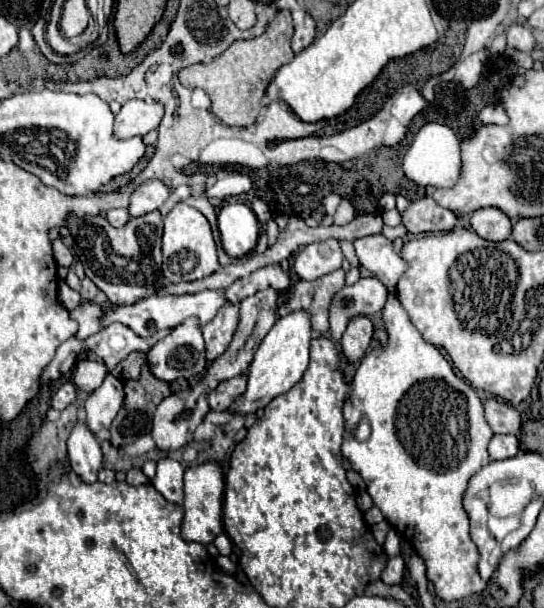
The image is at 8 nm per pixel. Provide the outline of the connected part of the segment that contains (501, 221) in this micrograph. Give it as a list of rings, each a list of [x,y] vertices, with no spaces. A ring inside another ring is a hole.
[[[494,207],[488,209],[478,209],[470,215],[470,225],[472,229],[488,241],[504,241],[510,237],[512,231],[512,221]]]

